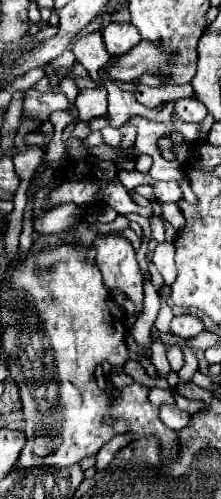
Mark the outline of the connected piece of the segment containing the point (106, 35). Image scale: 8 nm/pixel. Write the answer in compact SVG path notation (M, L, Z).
M111 22L109 26L103 28L101 34L103 34L103 44L111 56L121 56L141 42L141 36L131 22L125 22L125 24Z

